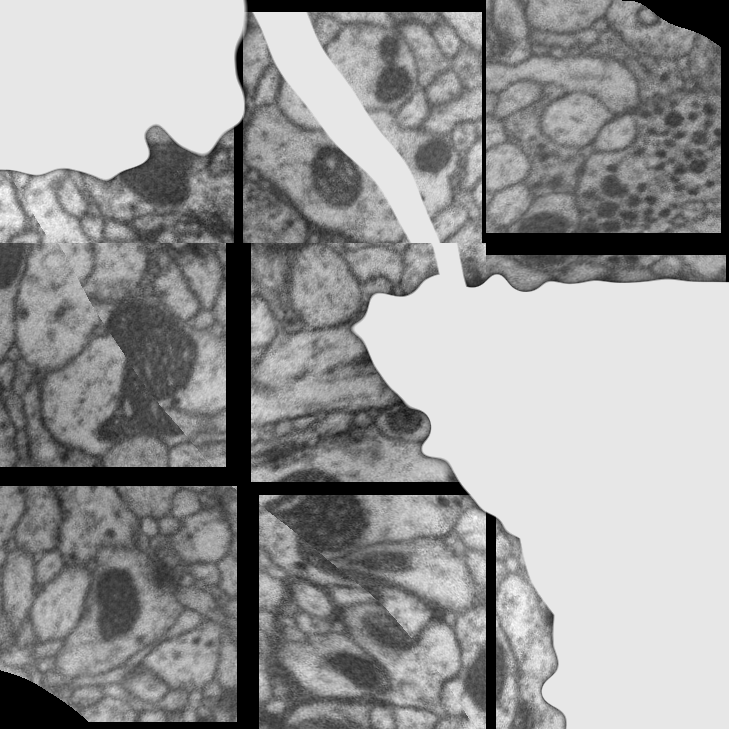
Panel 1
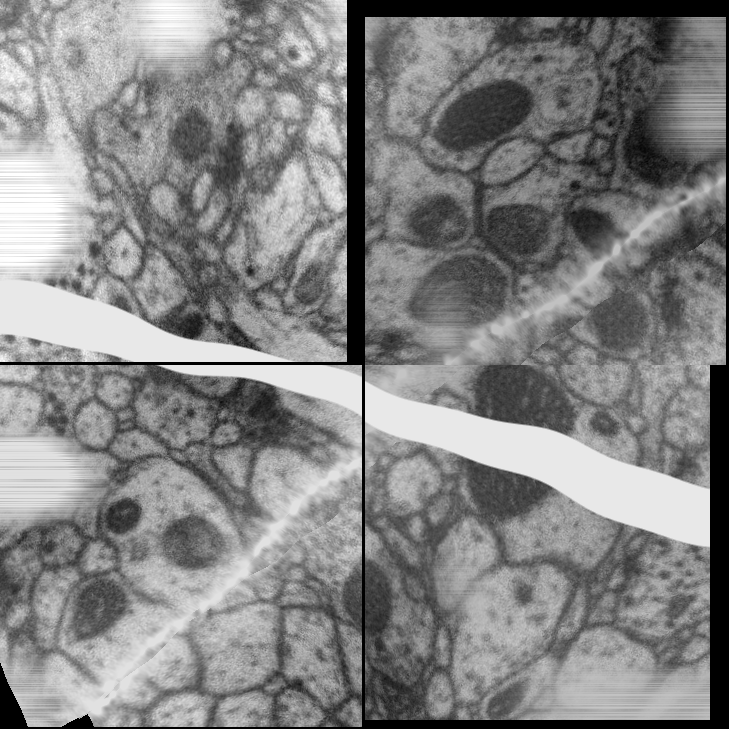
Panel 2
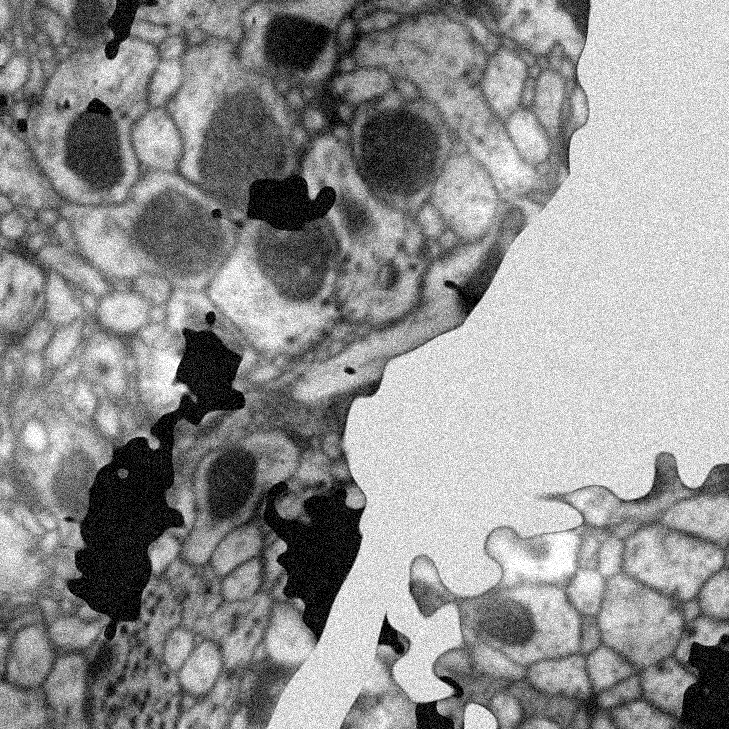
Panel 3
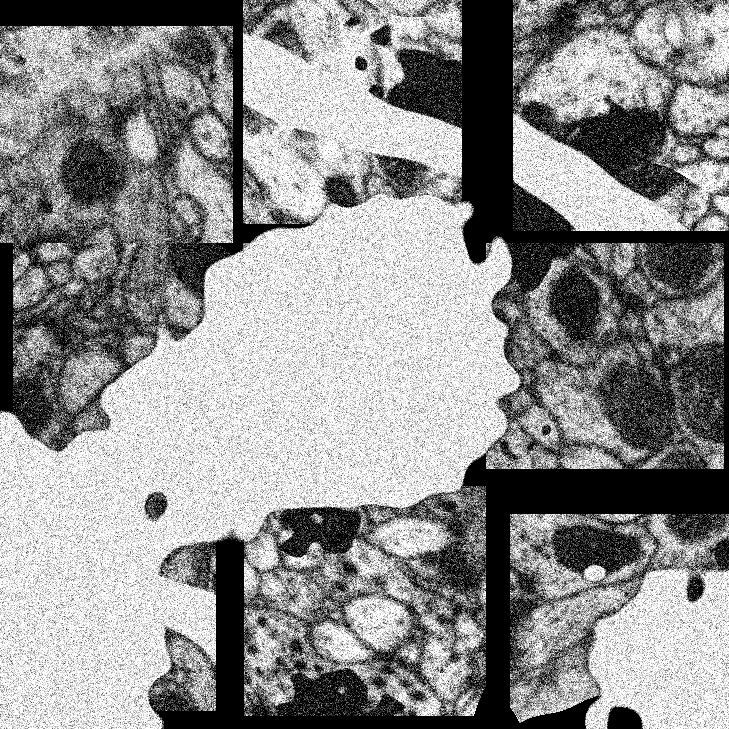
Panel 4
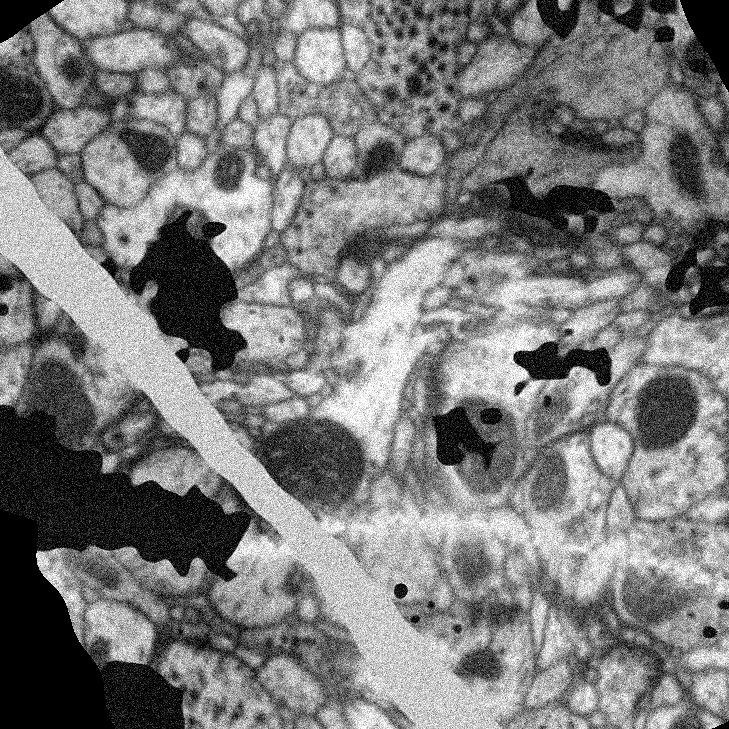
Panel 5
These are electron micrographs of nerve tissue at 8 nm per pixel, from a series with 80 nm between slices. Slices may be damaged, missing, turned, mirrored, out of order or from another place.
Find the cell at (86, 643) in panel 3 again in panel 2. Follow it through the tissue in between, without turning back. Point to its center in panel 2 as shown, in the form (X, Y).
(8, 133)

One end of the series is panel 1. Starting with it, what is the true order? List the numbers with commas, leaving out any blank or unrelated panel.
1, 5, 2, 4, 3

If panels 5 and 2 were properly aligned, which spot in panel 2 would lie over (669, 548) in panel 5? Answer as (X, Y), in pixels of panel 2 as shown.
(626, 90)

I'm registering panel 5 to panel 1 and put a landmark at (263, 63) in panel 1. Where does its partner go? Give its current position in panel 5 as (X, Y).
(65, 187)

